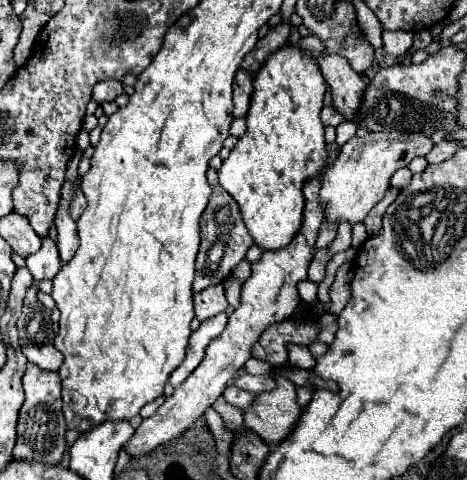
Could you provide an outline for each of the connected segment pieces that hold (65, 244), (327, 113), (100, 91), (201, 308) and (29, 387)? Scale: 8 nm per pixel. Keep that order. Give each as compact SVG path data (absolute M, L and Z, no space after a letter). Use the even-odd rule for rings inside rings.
M74 180L74 182L64 182L64 186L62 186L62 200L60 200L60 208L58 208L58 214L56 214L56 228L58 228L58 240L56 240L56 244L58 244L58 250L60 250L60 260L62 260L62 264L66 264L68 258L72 258L72 254L76 254L76 250L78 250L76 222L68 216L68 204L70 204L70 198L72 198L72 194L74 194L74 184L76 184L76 182L78 182L78 180Z
M328 106L328 108L322 108L322 122L324 122L324 126L338 126L338 124L342 124L346 118L344 118L344 114L340 114L334 106Z
M104 80L104 82L98 82L94 86L92 100L98 104L104 104L104 102L112 102L118 94L122 94L120 80Z
M216 284L194 294L194 306L198 320L206 320L218 312L224 312L228 308L228 302L224 298L224 286Z
M28 362L28 368L22 378L24 390L26 390L26 400L20 408L18 416L18 440L14 446L14 458L16 460L38 460L42 464L60 464L66 442L64 442L64 432L66 432L66 422L62 416L62 398L60 398L60 376L56 372L44 372L38 366L32 366Z

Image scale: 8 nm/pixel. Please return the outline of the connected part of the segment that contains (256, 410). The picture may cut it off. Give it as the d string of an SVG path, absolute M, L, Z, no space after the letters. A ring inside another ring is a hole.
M276 378L276 390L270 390L270 392L262 392L254 398L252 406L244 408L244 424L256 432L266 444L280 444L294 428L302 408L296 404L296 386L290 378Z

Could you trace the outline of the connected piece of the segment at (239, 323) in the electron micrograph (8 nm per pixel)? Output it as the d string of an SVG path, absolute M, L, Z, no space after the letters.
M314 178L308 184L304 184L306 208L304 208L304 220L302 220L300 232L288 246L284 246L276 252L264 252L262 258L252 266L252 276L242 286L240 306L228 318L224 332L208 344L206 356L200 362L200 366L174 390L174 394L170 398L166 398L166 402L156 410L154 416L146 418L140 424L140 428L134 432L134 436L124 444L124 450L132 458L140 458L144 454L154 452L158 446L182 436L198 418L202 418L204 412L216 402L216 398L230 384L234 374L246 364L248 358L252 358L252 348L258 342L260 334L270 324L288 320L290 314L294 312L294 308L300 304L296 284L306 278L306 270L312 260L312 246L318 238L318 230L324 220L324 214L322 214L324 206L320 206L320 202L318 202L320 200L318 190L320 190L320 178Z

